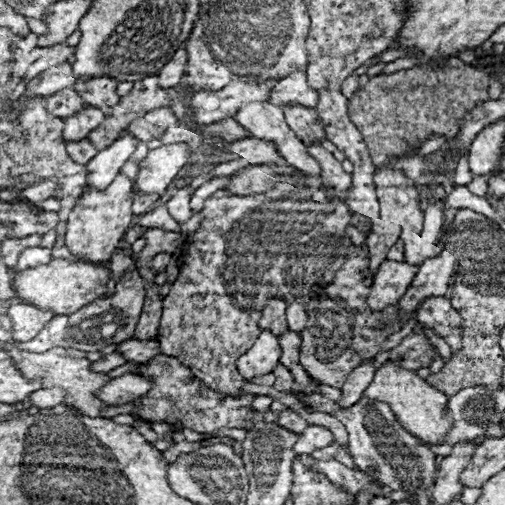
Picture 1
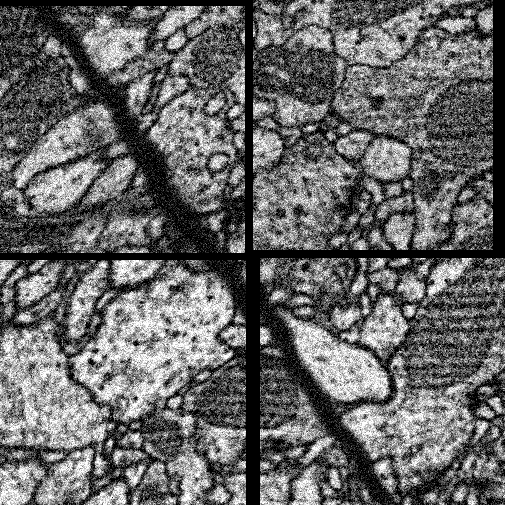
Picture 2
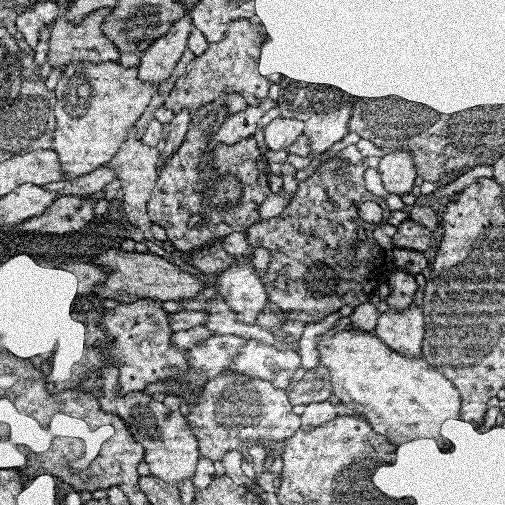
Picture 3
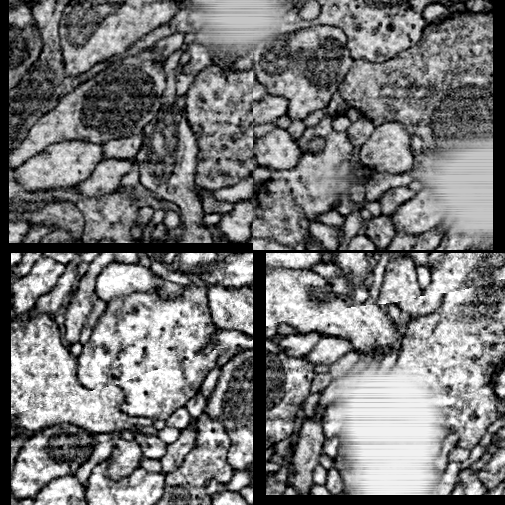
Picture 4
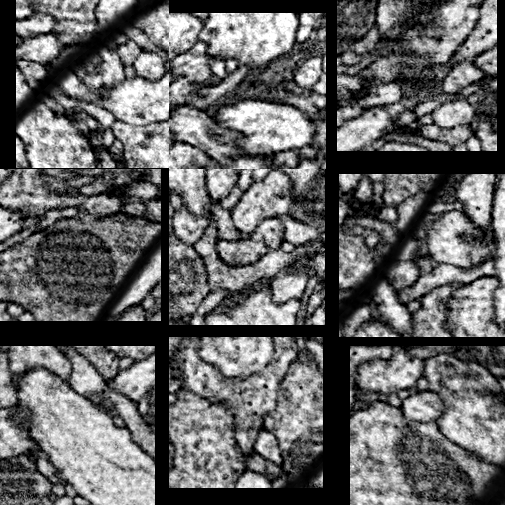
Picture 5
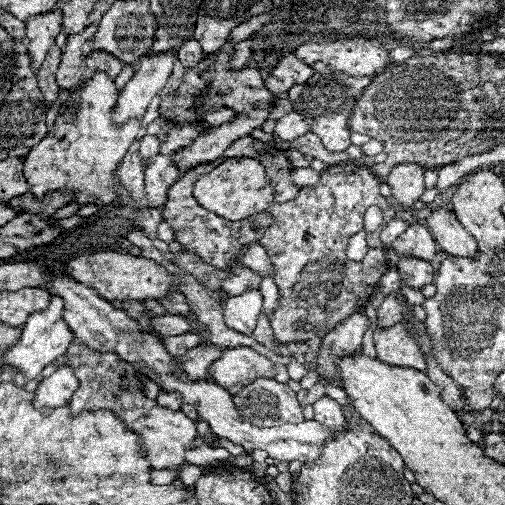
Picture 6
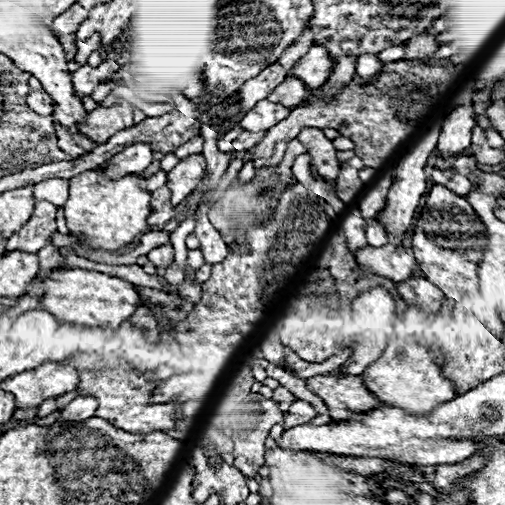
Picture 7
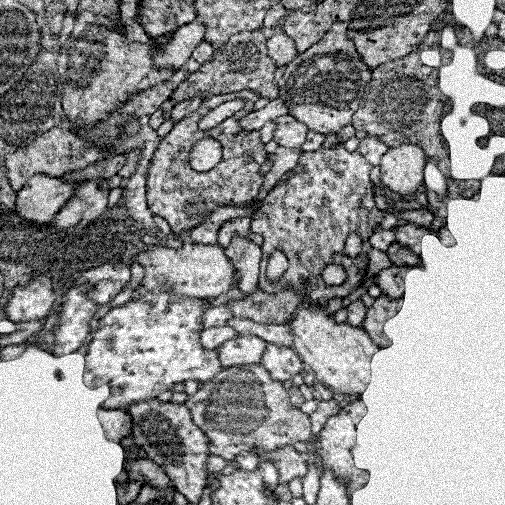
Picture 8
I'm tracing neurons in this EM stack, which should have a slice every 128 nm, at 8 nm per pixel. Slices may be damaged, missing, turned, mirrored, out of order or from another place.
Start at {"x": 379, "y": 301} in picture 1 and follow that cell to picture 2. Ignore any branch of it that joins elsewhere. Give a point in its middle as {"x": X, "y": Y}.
{"x": 400, "y": 231}

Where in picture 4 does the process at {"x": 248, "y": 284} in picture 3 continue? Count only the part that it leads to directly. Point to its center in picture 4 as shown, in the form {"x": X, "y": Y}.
{"x": 235, "y": 227}

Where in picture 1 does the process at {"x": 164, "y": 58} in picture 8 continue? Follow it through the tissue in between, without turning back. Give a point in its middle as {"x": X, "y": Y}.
{"x": 104, "y": 167}

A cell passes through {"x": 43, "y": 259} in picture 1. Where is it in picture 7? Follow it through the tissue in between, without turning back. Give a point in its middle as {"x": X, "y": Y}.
{"x": 5, "y": 281}

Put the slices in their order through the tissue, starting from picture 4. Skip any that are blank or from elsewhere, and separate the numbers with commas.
4, 2, 8, 3, 6, 5, 7, 1

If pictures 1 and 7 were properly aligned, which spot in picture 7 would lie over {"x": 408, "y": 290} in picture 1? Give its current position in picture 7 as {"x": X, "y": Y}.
{"x": 397, "y": 277}

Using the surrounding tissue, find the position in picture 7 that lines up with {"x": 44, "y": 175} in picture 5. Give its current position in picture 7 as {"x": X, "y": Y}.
{"x": 376, "y": 2}

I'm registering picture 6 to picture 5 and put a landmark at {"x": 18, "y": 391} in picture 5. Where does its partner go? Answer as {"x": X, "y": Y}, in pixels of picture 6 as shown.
{"x": 381, "y": 392}

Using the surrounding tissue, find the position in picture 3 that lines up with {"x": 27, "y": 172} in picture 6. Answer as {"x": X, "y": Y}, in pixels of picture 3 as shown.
{"x": 46, "y": 168}

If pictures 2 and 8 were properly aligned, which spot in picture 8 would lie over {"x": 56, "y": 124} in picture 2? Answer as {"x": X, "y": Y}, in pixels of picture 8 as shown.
{"x": 54, "y": 123}

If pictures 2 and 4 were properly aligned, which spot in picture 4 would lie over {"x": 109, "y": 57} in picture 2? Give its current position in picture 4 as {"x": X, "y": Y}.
{"x": 132, "y": 46}

